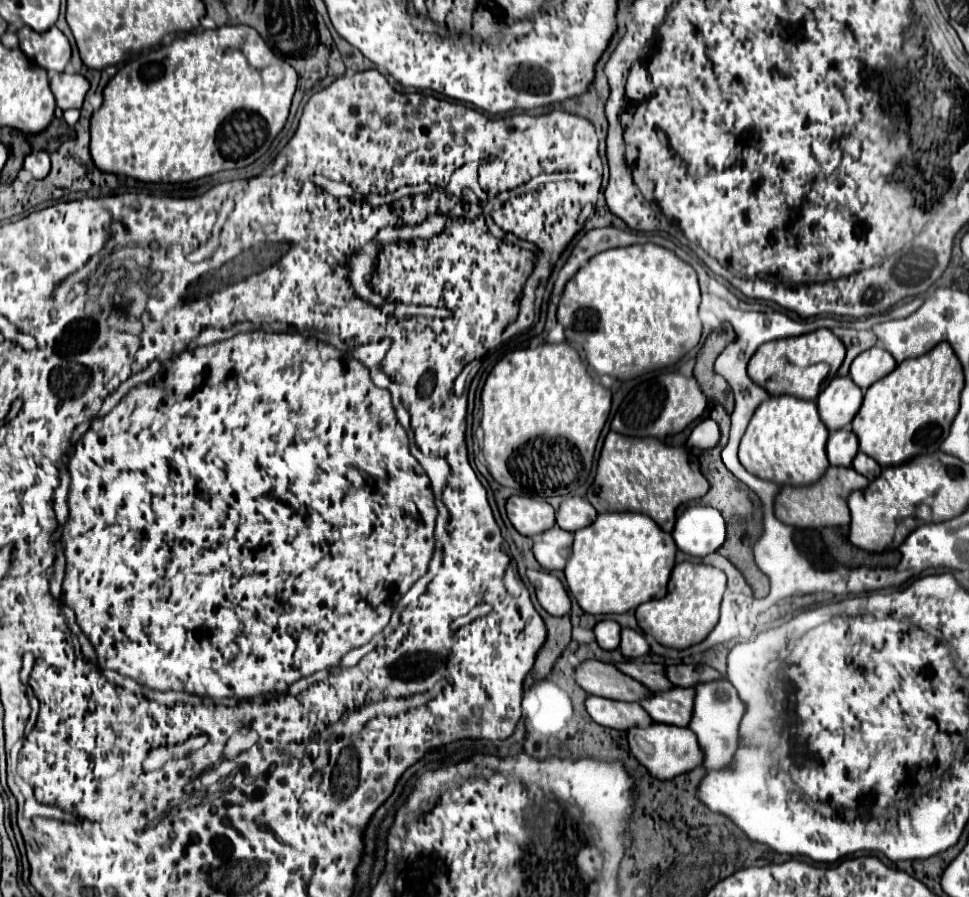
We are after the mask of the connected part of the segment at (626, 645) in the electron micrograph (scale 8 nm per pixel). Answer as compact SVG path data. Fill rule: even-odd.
M630 628L622 630L620 652L624 658L638 658L638 656L644 656L648 650L650 650L650 646L642 634L638 634L636 630L630 630Z

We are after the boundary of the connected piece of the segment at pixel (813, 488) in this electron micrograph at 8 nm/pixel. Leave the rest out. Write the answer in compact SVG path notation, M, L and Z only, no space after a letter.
M830 466L826 474L810 486L782 486L780 494L776 496L776 518L794 528L834 528L834 526L848 526L850 524L850 510L848 510L848 496L856 490L864 490L868 480L862 474L856 474L852 468Z

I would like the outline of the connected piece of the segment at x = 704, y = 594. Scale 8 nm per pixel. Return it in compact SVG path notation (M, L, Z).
M682 562L676 564L668 582L668 594L660 600L650 600L636 608L638 626L656 642L668 648L684 650L702 642L718 624L720 602L726 588L726 574L708 564Z

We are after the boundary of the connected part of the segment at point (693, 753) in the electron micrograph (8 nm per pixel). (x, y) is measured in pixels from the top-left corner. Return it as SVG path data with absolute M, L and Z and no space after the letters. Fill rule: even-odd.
M654 722L648 728L632 728L628 730L628 742L630 742L630 752L636 756L636 760L658 780L670 780L676 778L684 772L694 770L696 766L700 766L704 762L704 752L698 744L696 734L692 734L690 728L676 728L676 726L668 726L668 724L658 724ZM638 738L646 740L648 744L652 744L654 754L646 754L640 750L638 746Z

